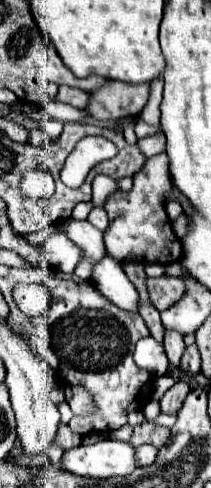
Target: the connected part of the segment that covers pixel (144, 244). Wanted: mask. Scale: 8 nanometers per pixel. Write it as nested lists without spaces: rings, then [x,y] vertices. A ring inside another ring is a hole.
[[[166,154],[152,156],[142,170],[134,174],[134,188],[130,192],[114,192],[108,196],[104,208],[110,216],[110,226],[104,232],[104,244],[112,258],[126,262],[136,260],[144,264],[172,264],[182,260],[182,242],[172,230],[164,202],[172,190],[170,162]]]

